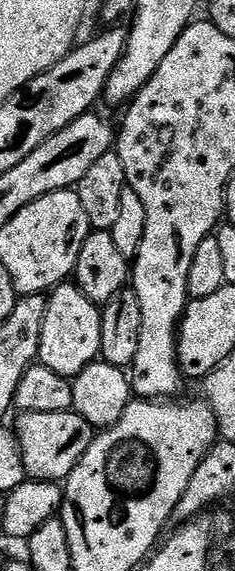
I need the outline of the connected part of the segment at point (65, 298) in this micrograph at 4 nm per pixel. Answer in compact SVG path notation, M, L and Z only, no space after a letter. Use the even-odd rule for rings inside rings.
M65 281L47 296L46 317L42 321L42 341L38 362L54 369L58 377L75 379L76 375L100 359L102 345L101 308L75 282Z

